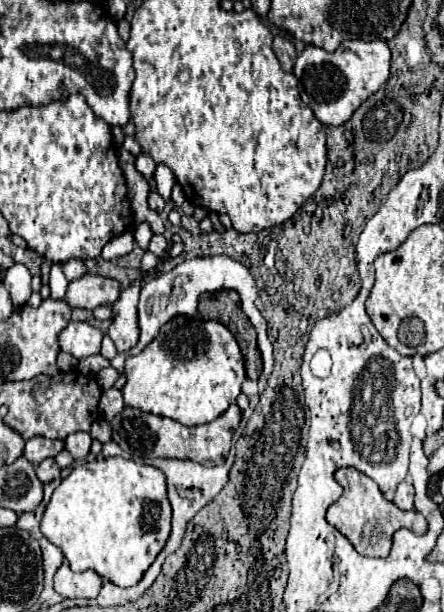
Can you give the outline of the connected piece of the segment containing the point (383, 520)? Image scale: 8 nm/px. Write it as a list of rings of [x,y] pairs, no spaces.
[[[343,467],[335,473],[335,479],[343,485],[343,497],[333,503],[327,511],[327,521],[341,531],[351,545],[365,557],[385,557],[389,555],[389,547],[393,543],[393,533],[401,527],[411,529],[415,535],[423,535],[427,531],[427,519],[417,511],[401,511],[397,505],[387,501],[379,491],[377,483],[363,475],[357,469]]]

